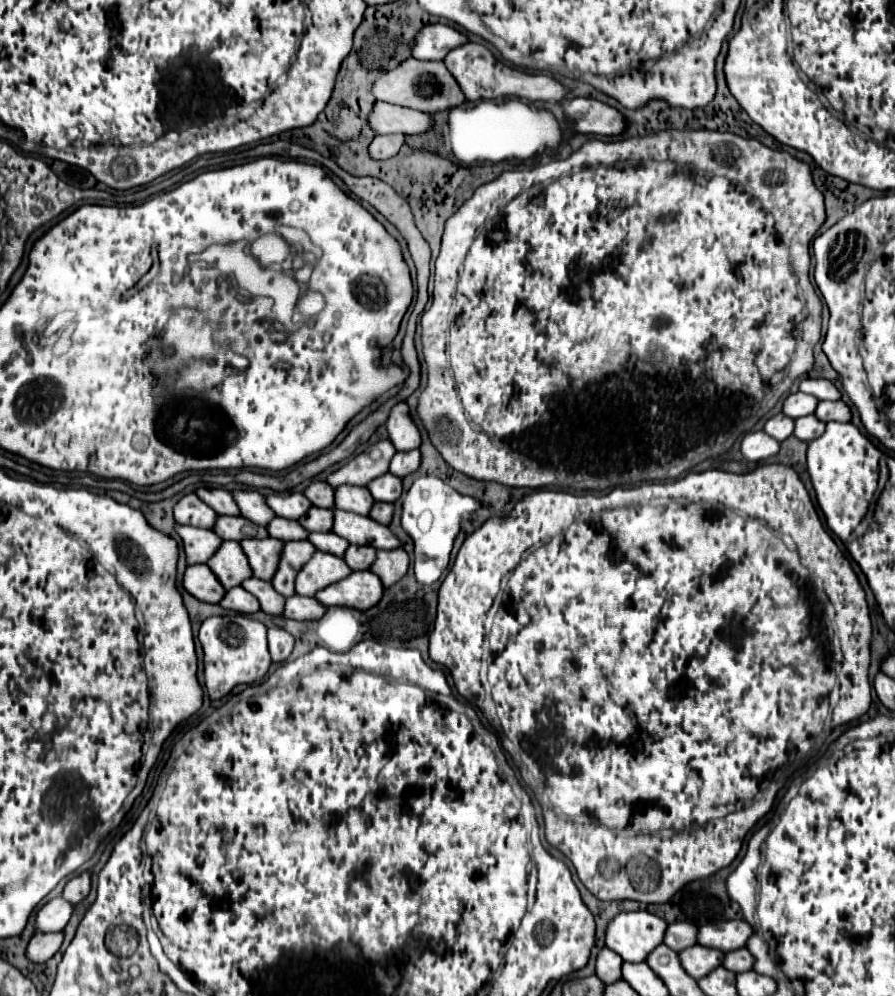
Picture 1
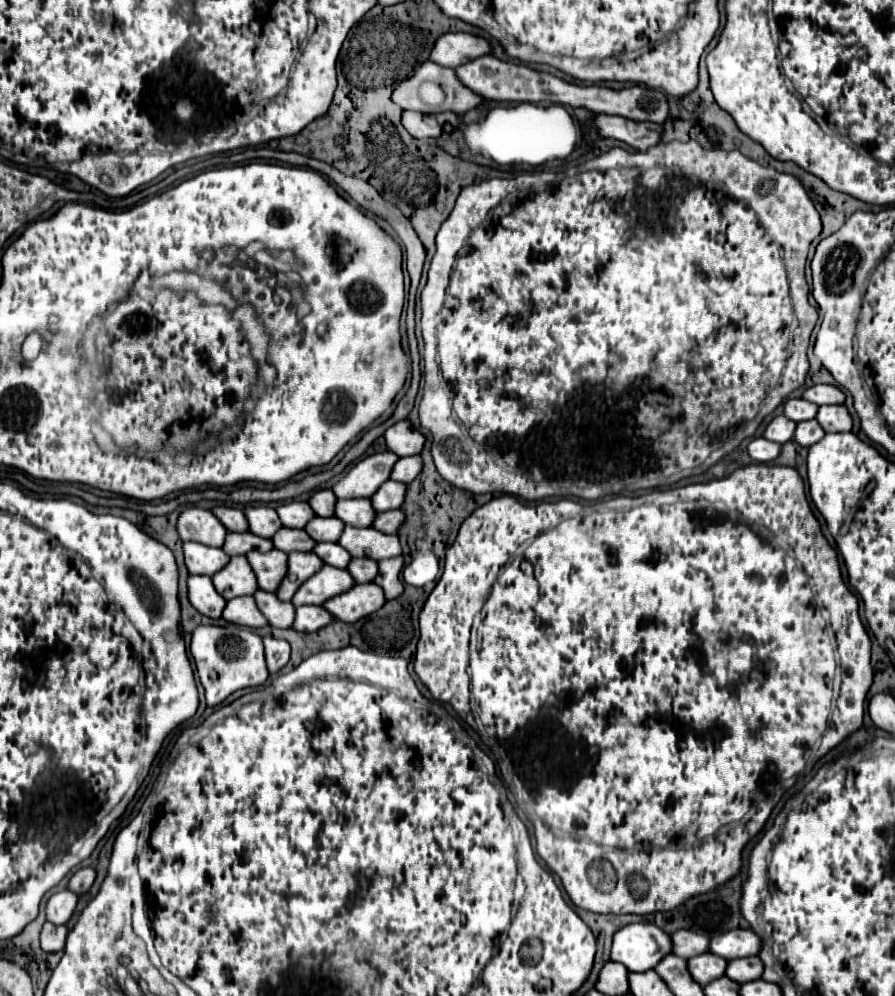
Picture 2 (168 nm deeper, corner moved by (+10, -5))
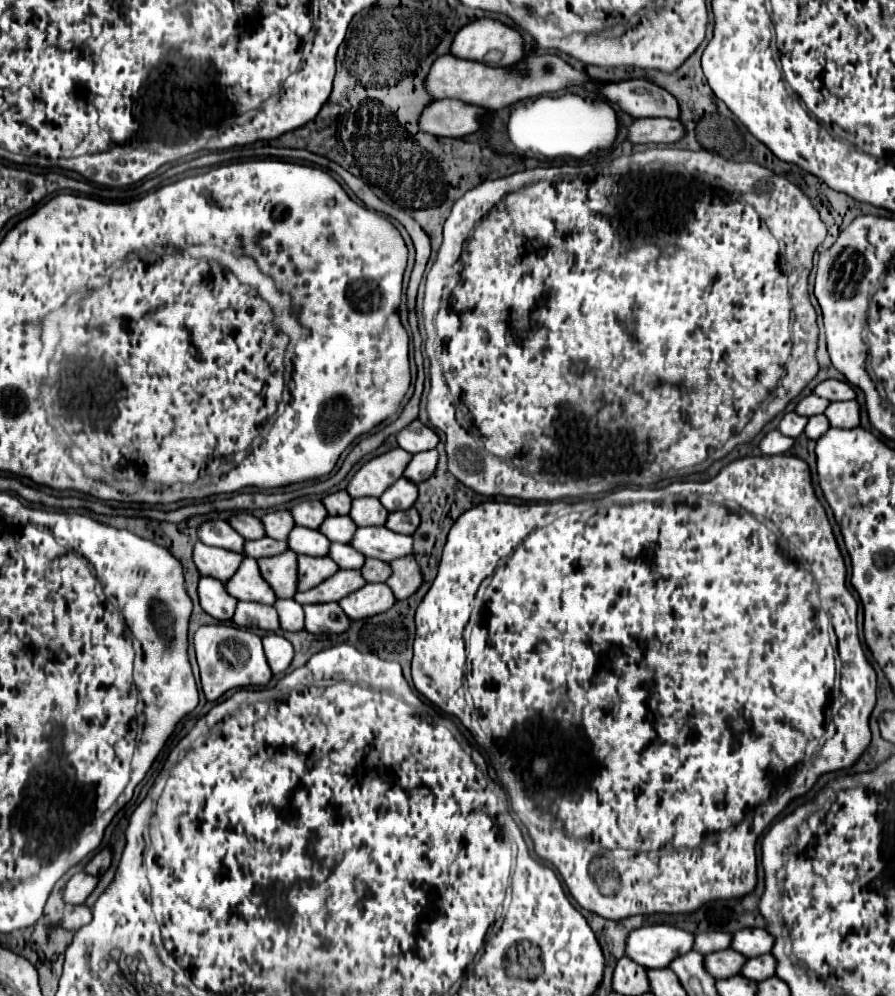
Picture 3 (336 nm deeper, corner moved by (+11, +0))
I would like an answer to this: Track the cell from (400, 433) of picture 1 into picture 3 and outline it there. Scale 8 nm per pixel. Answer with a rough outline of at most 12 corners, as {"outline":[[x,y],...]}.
{"outline":[[420,421],[398,433],[408,453],[434,449],[438,435]]}

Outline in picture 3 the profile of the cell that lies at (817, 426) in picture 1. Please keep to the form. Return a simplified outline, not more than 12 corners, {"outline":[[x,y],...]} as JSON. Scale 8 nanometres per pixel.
{"outline":[[826,415],[810,417],[804,433],[820,439],[830,429]]}

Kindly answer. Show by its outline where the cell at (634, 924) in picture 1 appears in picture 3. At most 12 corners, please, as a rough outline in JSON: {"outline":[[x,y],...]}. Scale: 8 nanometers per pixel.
{"outline":[[672,925],[630,933],[626,955],[664,969],[688,953],[694,935]]}

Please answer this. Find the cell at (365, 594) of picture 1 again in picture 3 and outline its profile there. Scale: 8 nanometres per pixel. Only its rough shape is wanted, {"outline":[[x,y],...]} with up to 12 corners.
{"outline":[[368,583],[338,603],[352,621],[392,609],[386,583]]}

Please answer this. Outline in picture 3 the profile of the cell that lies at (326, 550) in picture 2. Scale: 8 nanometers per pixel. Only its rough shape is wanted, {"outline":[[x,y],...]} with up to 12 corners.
{"outline":[[332,543],[330,557],[340,569],[360,569],[366,561],[352,545]]}

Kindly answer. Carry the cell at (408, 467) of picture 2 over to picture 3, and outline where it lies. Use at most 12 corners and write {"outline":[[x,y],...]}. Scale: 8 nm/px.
{"outline":[[436,449],[416,453],[404,477],[422,483],[438,465]]}

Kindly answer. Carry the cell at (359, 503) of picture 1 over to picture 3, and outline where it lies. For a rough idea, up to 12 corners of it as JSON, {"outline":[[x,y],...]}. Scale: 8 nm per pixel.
{"outline":[[376,497],[352,501],[358,527],[384,525],[388,511]]}

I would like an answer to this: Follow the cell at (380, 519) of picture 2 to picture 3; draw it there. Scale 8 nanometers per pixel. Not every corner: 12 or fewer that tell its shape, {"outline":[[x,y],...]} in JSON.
{"outline":[[412,507],[388,515],[386,527],[394,533],[412,535],[420,515]]}

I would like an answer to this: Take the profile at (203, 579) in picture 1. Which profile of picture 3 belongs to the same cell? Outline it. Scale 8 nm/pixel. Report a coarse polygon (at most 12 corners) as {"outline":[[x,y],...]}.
{"outline":[[202,577],[198,585],[202,609],[218,621],[230,621],[236,599],[224,583]]}

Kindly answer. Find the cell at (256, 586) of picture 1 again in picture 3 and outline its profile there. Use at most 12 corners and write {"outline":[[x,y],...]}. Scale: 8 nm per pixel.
{"outline":[[294,599],[274,607],[284,631],[304,629],[304,611]]}

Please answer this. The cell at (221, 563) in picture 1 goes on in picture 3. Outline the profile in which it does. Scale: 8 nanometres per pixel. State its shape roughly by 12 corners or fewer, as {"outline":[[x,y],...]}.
{"outline":[[246,557],[226,589],[238,601],[274,605],[276,593]]}

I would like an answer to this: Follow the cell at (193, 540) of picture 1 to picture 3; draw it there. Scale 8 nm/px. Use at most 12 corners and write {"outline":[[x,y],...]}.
{"outline":[[194,547],[200,575],[228,579],[240,567],[242,553]]}

